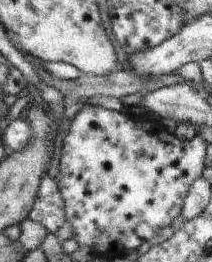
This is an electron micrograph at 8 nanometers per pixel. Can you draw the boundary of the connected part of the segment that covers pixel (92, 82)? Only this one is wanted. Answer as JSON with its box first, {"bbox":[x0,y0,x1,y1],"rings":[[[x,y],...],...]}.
{"bbox":[19,50,187,104],"rings":[[[19,50],[19,52],[27,59],[27,62],[37,70],[37,74],[39,74],[39,78],[41,78],[43,82],[47,82],[49,86],[53,86],[55,90],[58,90],[64,96],[67,104],[75,104],[92,96],[115,96],[115,98],[123,98],[123,96],[129,96],[129,94],[135,94],[137,92],[145,94],[156,91],[158,88],[163,88],[164,86],[187,82],[187,80],[177,73],[163,75],[162,77],[141,78],[140,76],[132,75],[124,69],[121,71],[113,71],[111,74],[101,74],[101,76],[81,74],[79,78],[75,78],[75,80],[71,81],[57,80],[57,78],[53,78],[53,76],[49,76],[49,74],[45,72],[46,62],[43,62],[41,59],[36,59],[34,56],[31,56],[31,54],[25,53],[24,50]]]}

